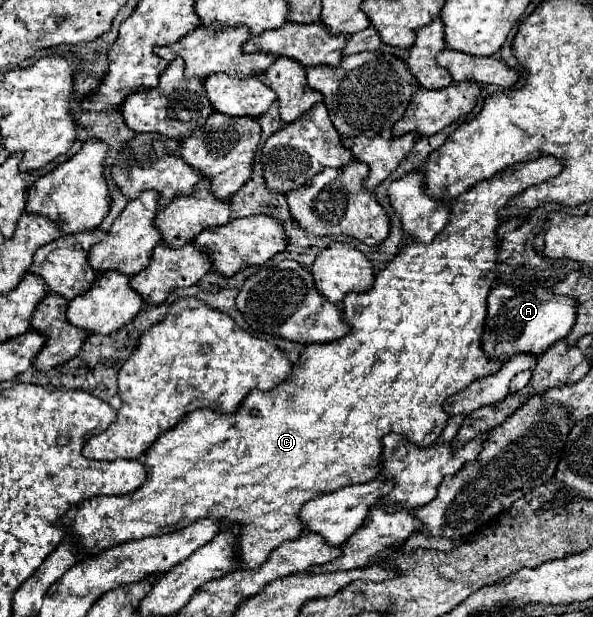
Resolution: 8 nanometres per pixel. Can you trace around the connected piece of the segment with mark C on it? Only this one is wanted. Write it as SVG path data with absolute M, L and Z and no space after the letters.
M540 156L540 158L530 160L530 162L514 164L506 170L498 172L496 176L478 182L476 186L472 186L464 194L460 194L452 202L452 214L450 214L450 220L448 220L446 228L428 246L418 242L418 240L408 240L408 244L386 264L386 268L376 274L374 286L368 292L362 292L362 294L350 292L350 294L346 294L346 298L344 298L344 318L350 324L350 334L346 334L344 338L340 338L336 342L308 344L304 348L300 360L292 366L290 378L286 378L282 384L278 384L276 388L272 388L268 392L252 390L242 400L242 406L238 406L238 410L232 412L232 414L224 414L224 412L210 410L210 408L200 408L200 410L194 410L194 412L186 414L180 420L180 424L176 424L172 430L160 434L158 440L150 446L150 450L146 452L146 462L144 462L146 474L148 474L146 482L138 490L134 490L132 494L98 496L98 498L90 498L90 500L82 502L82 506L74 506L74 510L70 510L70 514L66 514L66 518L62 522L66 522L66 526L70 528L70 536L78 538L80 552L82 554L96 554L100 550L112 548L112 546L128 542L128 540L138 540L138 538L144 538L144 536L158 536L158 534L174 532L174 530L180 530L182 526L192 524L196 518L212 516L212 518L220 518L228 524L242 524L242 536L240 536L240 562L242 562L242 568L258 568L262 562L266 562L270 552L276 550L280 544L296 540L304 534L304 524L300 520L300 510L308 500L312 500L320 494L336 492L336 490L340 490L344 486L350 486L350 484L370 482L380 474L380 470L382 470L382 436L384 434L390 434L390 432L402 434L418 446L428 446L428 444L436 442L440 438L442 430L446 428L448 418L450 418L450 414L446 414L446 410L444 410L446 398L450 398L450 394L456 394L458 390L466 388L476 378L494 374L504 364L500 358L488 356L482 348L482 334L484 334L484 322L486 322L486 296L490 292L490 286L496 280L496 266L498 266L498 254L500 254L500 244L496 242L496 232L502 224L500 210L504 210L508 206L508 202L512 198L516 198L518 194L522 194L526 188L530 188L538 182L546 182L546 180L558 176L560 172L562 172L562 160L560 158Z

